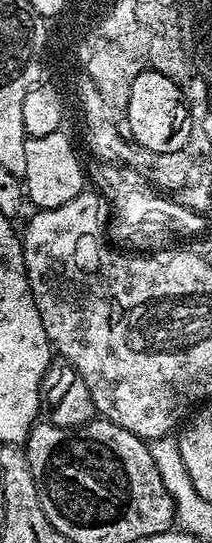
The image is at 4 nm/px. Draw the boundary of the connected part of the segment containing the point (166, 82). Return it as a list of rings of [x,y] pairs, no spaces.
[[[149,70],[135,76],[130,87],[130,97],[125,118],[132,128],[133,142],[154,152],[174,152],[191,143],[190,106],[182,92],[162,72]]]

